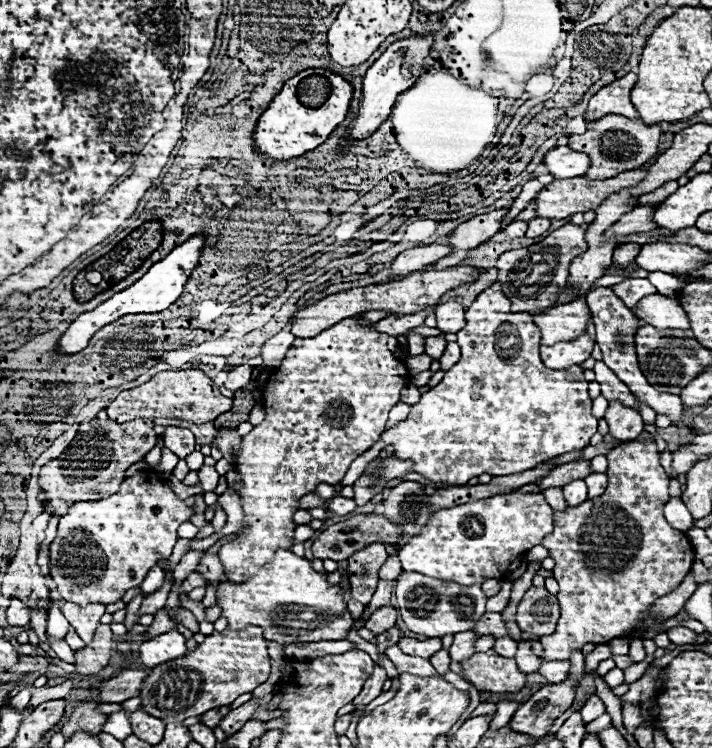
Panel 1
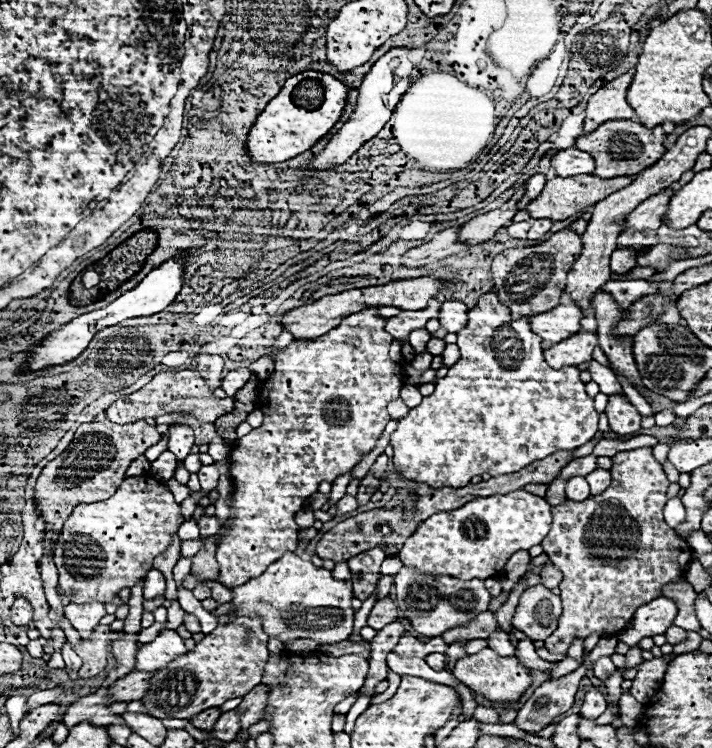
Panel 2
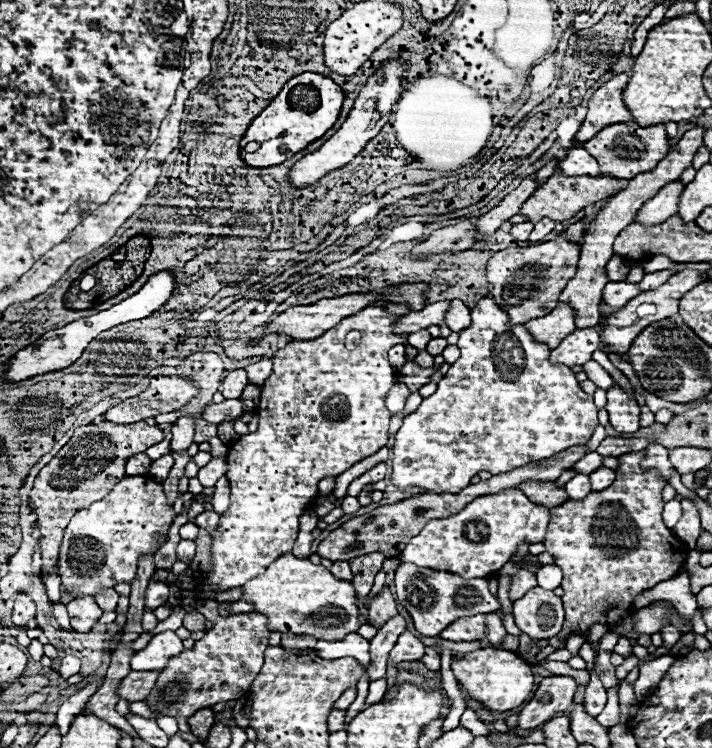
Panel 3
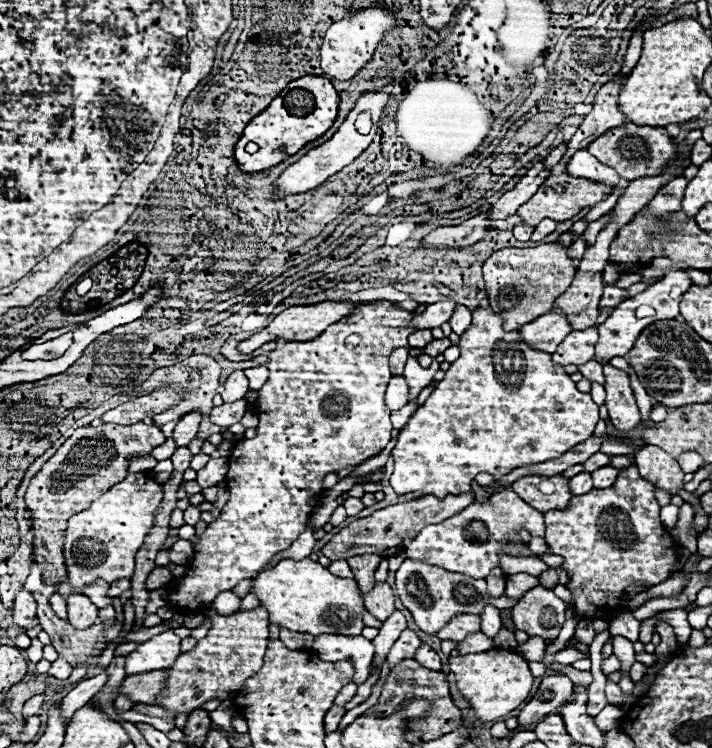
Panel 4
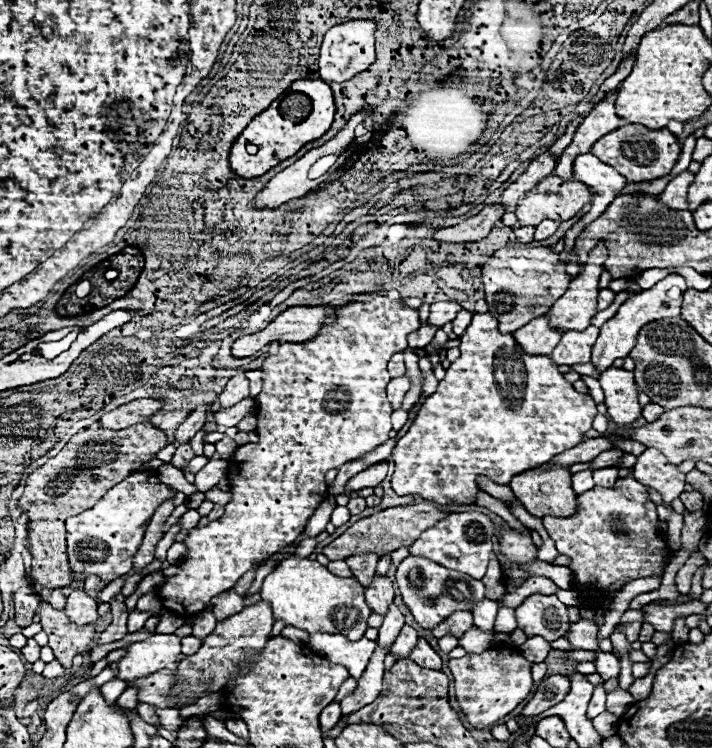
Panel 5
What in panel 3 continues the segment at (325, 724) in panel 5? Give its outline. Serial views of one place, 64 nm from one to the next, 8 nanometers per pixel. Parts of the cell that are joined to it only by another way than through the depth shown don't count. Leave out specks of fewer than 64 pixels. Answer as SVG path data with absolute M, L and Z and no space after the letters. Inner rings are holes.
M332 709L330 716L328 716L328 730L330 730L330 732L336 732L336 730L344 730L345 715L346 711Z

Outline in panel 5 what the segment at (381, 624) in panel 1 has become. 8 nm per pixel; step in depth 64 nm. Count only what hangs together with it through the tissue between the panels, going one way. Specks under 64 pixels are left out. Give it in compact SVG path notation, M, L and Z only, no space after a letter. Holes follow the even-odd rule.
M376 576L374 582L366 588L366 604L370 606L370 610L374 614L386 616L392 600L394 600L394 588L392 588L390 578Z

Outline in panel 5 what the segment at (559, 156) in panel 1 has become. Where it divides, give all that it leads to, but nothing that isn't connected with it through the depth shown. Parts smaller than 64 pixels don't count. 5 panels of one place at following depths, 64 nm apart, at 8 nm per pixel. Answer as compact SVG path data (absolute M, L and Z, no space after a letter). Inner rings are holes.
M580 154L574 158L574 166L572 166L572 176L580 182L584 182L586 186L590 186L594 190L594 204L592 210L586 212L564 236L566 248L560 253L560 261L569 262L568 254L574 248L574 242L578 238L578 234L594 220L598 218L608 204L622 194L622 188L628 184L626 178L622 174L618 174L612 166L600 162L598 158L594 158L592 154Z

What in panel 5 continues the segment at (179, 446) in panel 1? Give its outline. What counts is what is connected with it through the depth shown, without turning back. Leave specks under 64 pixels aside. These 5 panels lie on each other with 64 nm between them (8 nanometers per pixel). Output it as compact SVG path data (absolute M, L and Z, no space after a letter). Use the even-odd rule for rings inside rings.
M198 406L198 408L192 410L192 412L188 414L188 418L178 426L178 430L176 430L176 434L174 434L176 444L186 444L188 440L192 440L192 436L194 436L198 430L202 430L204 422L206 422L206 408L204 408L204 406Z

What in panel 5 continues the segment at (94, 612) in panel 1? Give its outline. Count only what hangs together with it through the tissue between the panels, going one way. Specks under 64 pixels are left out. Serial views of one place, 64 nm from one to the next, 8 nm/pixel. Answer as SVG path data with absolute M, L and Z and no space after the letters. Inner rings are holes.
M74 590L68 596L68 604L66 604L66 616L70 618L70 622L78 624L78 626L86 626L86 624L94 624L98 614L96 614L96 602L86 596L82 590Z

